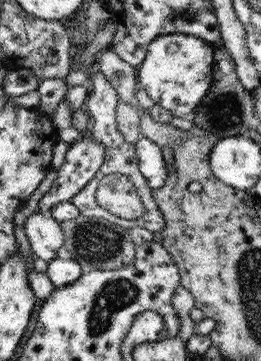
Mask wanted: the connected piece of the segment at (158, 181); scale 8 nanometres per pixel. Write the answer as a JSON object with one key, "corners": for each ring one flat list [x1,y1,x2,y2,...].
{"corners":[[148,137,139,141,137,145,142,173,146,175,153,190,162,189,170,179,170,169,168,169,162,146]]}

